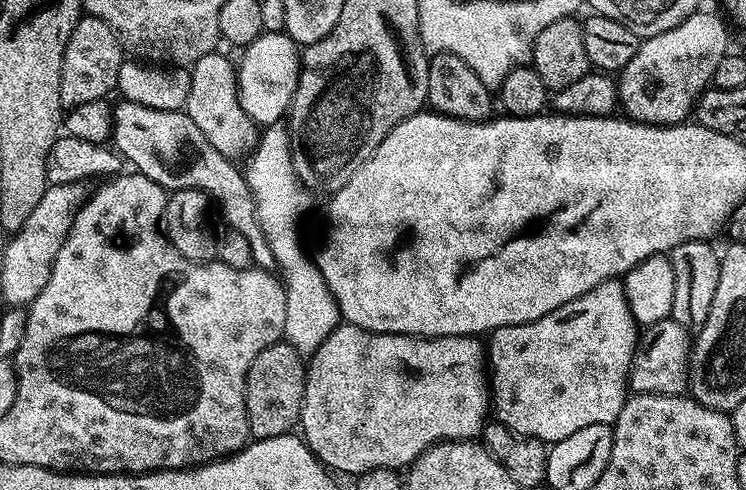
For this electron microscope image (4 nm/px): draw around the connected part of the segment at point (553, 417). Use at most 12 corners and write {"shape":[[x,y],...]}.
{"shape":[[619,279],[486,340],[495,419],[548,446],[615,424]]}

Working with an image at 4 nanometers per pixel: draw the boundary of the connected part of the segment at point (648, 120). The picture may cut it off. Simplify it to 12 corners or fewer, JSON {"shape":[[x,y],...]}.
{"shape":[[697,10],[647,37],[618,73],[641,124],[683,124],[730,52]]}

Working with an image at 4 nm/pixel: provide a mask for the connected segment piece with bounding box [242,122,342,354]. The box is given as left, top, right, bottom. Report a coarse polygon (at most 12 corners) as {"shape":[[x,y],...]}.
{"shape":[[287,123],[259,133],[242,171],[284,271],[284,335],[314,353],[342,317],[300,241],[313,197]]}

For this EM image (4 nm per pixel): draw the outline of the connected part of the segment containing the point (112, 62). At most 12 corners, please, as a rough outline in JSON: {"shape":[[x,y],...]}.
{"shape":[[81,15],[62,54],[65,109],[105,99],[126,59],[116,31]]}

